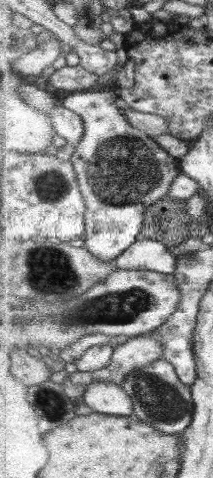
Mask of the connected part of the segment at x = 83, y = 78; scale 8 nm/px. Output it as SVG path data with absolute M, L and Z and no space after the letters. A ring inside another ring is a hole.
M78 63L76 66L65 65L48 77L49 83L57 90L59 95L83 90L93 90L97 81L91 73L87 72Z

